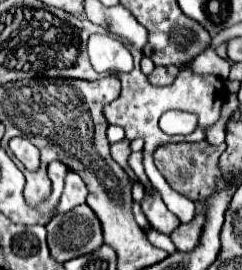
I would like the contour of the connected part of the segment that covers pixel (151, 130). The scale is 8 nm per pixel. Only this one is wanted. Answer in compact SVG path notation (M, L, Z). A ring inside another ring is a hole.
M130 49L130 51L134 57L134 69L130 73L118 73L118 77L122 81L122 93L120 93L119 98L104 106L103 113L106 115L108 123L120 125L126 131L126 139L144 139L144 143L146 143L144 145L144 167L146 167L146 175L148 175L152 187L160 193L162 201L180 219L180 223L190 223L194 219L194 203L188 197L174 191L164 181L164 177L160 173L156 173L152 153L156 151L156 147L170 143L170 141L204 141L206 129L212 127L220 119L220 107L224 103L224 83L214 75L194 75L188 67L182 67L172 85L166 85L166 87L150 85L146 75L140 71L142 51L136 51L136 49ZM170 109L182 109L182 111L196 113L198 115L198 127L190 135L178 135L178 137L166 135L158 127L158 119L162 117L162 113L166 113Z

